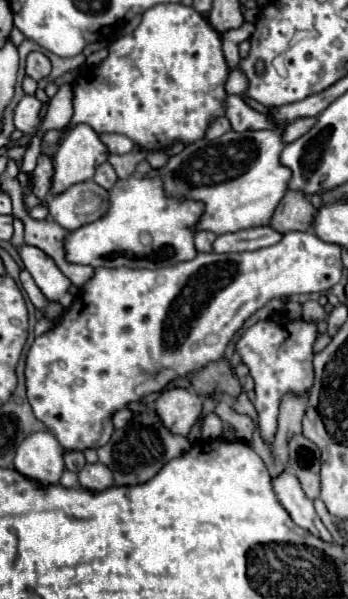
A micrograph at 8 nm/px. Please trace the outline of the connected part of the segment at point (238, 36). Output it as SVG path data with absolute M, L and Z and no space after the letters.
M245 22L241 28L235 28L235 30L227 30L221 34L221 40L223 40L223 52L225 52L225 60L229 64L229 68L235 68L239 66L239 44L245 42L251 34L253 34L253 28L255 24L251 22Z

